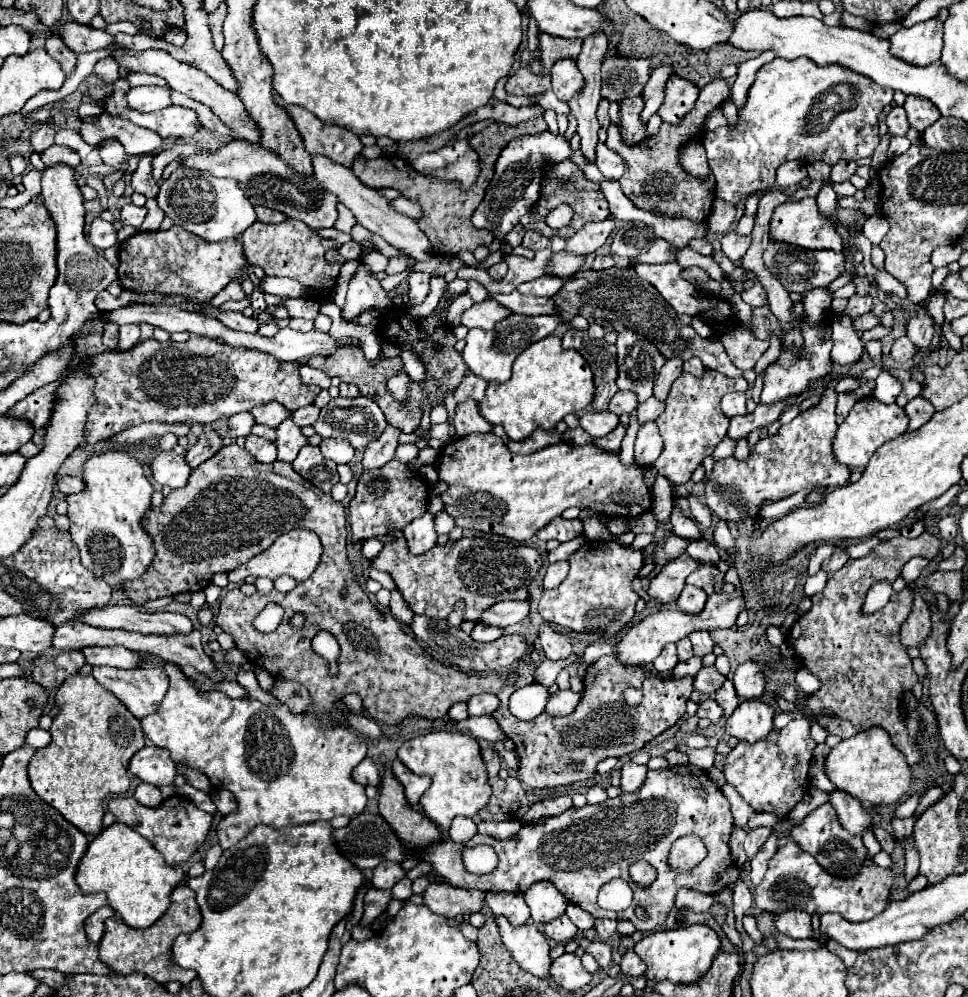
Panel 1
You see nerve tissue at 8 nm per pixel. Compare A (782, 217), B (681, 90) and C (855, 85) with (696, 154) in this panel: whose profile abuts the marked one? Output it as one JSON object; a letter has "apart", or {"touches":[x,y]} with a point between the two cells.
{"A":"apart","B":"apart","C":{"touches":[706,155]}}

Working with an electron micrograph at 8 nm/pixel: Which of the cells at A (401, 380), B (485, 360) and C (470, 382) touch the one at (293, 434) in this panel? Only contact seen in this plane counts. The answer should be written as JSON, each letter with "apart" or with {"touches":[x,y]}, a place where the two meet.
{"A":"apart","B":"apart","C":"apart"}

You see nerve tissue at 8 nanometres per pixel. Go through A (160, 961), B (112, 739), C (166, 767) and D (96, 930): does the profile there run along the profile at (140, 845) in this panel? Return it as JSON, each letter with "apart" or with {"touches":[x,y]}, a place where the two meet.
{"A":{"touches":[155,921]},"B":{"touches":[97,833]},"C":"apart","D":{"touches":[112,909]}}

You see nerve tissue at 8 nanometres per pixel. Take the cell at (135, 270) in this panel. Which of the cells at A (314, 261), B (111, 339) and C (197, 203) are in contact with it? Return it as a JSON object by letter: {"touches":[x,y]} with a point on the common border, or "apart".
{"A":{"touches":[243,250]},"B":"apart","C":{"touches":[204,238]}}

